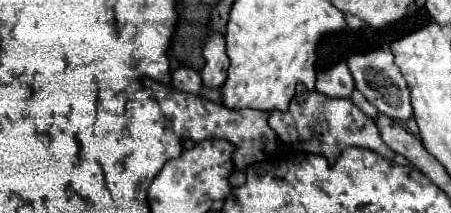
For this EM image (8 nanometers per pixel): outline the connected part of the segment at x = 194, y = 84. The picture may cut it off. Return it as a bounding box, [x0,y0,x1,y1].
[172,68,202,94]

